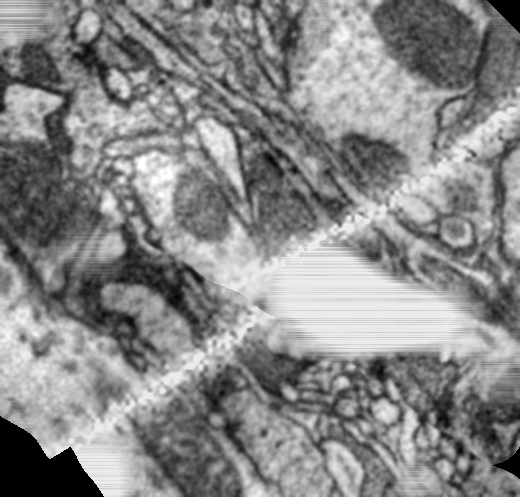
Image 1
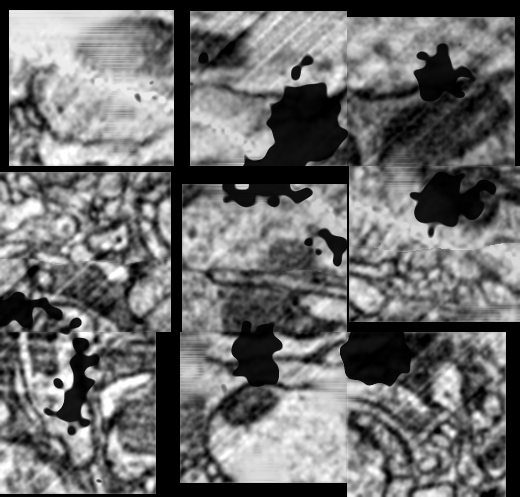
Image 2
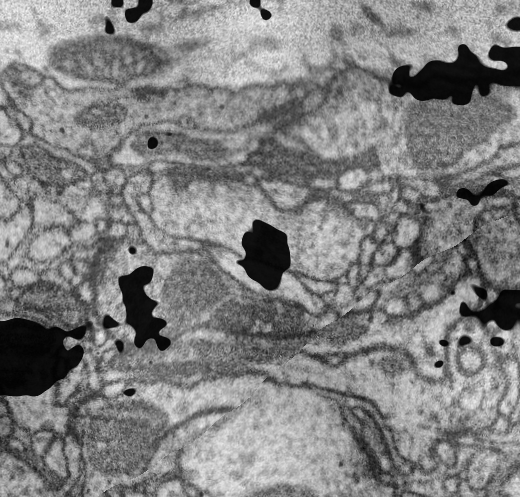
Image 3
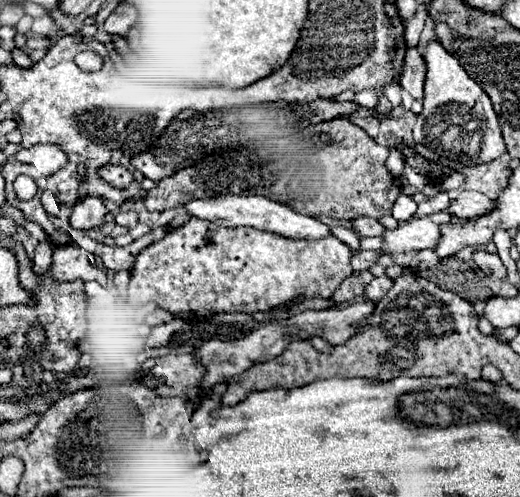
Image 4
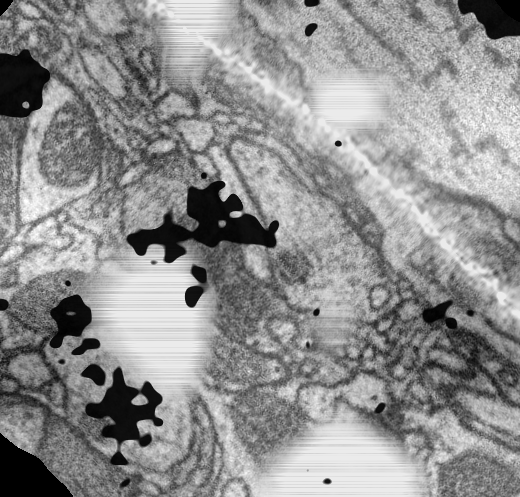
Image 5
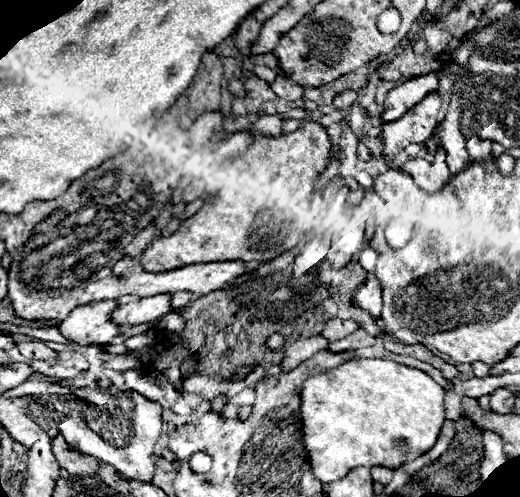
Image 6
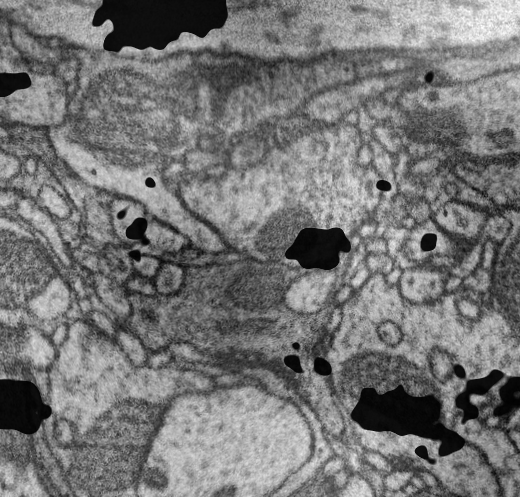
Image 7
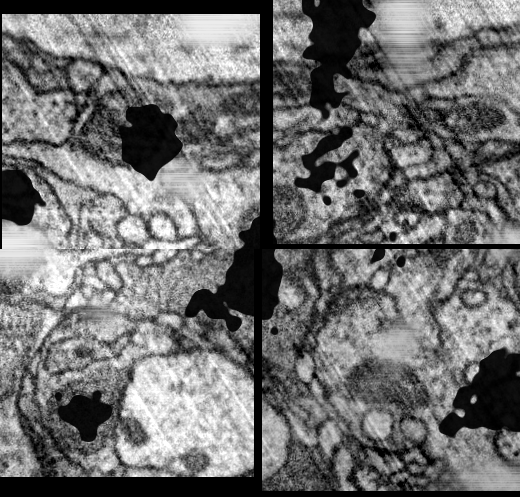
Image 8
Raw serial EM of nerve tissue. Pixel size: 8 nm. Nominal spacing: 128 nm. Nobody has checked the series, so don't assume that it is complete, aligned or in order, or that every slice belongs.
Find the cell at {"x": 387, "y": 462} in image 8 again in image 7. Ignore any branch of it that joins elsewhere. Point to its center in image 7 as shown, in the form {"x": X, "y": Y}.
{"x": 375, "y": 461}

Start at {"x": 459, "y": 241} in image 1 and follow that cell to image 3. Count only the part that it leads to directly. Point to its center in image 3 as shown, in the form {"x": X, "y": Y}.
{"x": 115, "y": 389}

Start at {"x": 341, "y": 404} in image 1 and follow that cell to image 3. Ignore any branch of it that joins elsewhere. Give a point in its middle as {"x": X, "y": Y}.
{"x": 115, "y": 178}

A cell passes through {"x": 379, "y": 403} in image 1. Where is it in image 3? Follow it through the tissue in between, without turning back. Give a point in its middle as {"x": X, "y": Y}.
{"x": 49, "y": 245}

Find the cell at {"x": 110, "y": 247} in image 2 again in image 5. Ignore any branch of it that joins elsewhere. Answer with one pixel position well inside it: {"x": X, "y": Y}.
{"x": 201, "y": 160}

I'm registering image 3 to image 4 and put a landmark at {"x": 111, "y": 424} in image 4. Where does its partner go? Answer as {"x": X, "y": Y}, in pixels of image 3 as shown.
{"x": 433, "y": 135}

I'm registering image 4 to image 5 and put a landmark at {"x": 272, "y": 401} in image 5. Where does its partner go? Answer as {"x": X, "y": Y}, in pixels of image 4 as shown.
{"x": 144, "y": 146}

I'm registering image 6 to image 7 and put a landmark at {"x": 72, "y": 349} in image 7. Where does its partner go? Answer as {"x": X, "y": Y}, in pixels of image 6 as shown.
{"x": 181, "y": 451}

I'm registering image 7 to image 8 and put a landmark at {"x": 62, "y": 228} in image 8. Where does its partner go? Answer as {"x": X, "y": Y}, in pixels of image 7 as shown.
{"x": 60, "y": 211}

